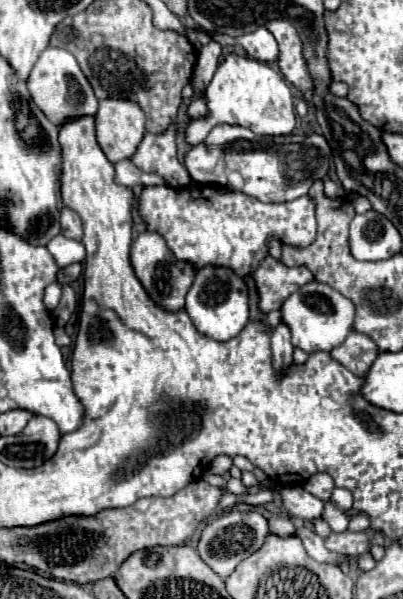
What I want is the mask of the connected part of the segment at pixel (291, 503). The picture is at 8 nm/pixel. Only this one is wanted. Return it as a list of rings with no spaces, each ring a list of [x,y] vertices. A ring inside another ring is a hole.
[[[286,484],[278,492],[280,492],[284,508],[292,516],[302,518],[302,520],[314,520],[314,518],[322,516],[324,502],[320,498],[312,496],[310,492],[306,492],[300,484]]]

